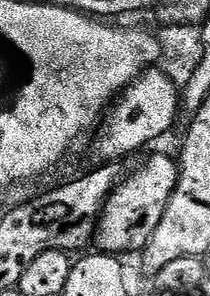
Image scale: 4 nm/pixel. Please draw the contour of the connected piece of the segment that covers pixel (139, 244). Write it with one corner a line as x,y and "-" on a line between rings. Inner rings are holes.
152,156
137,172
129,171
104,204
104,211
98,221
99,234
108,236
108,241
118,242
126,248
128,246
129,253
143,250
162,221
180,172
179,163
168,156

